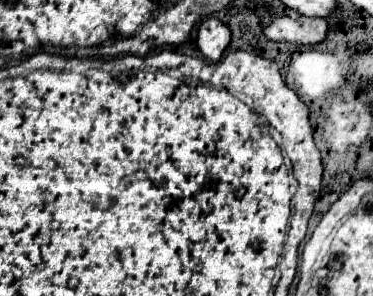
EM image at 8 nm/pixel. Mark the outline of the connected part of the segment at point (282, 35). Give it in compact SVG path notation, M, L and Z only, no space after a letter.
M289 16L275 18L267 28L265 36L275 42L291 42L291 44L319 44L327 38L329 24L323 18L305 18L293 20Z

